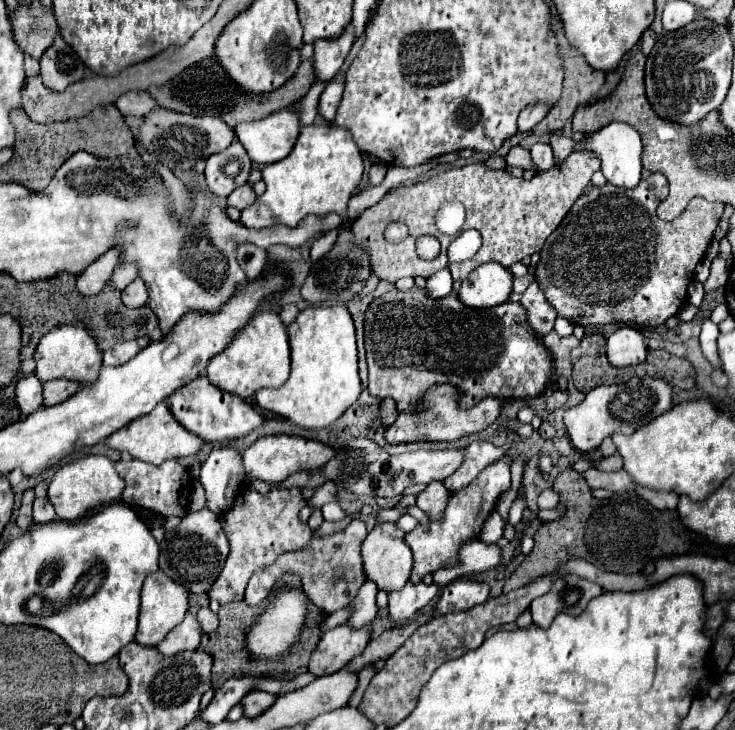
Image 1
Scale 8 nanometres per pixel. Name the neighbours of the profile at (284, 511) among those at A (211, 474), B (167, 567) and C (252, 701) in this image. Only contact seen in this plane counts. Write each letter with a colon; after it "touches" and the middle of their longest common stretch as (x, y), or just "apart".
A: touches (234, 499)
B: touches (227, 554)
C: apart

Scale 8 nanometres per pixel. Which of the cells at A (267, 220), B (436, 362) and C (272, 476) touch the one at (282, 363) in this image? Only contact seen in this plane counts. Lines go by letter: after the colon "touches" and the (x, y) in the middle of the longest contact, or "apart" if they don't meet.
A: apart
B: apart
C: apart

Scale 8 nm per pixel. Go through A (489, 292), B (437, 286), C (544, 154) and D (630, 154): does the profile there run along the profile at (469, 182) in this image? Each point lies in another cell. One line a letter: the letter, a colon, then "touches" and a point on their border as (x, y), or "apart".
A: touches (482, 265)
B: touches (442, 269)
C: touches (545, 170)
D: touches (590, 152)

